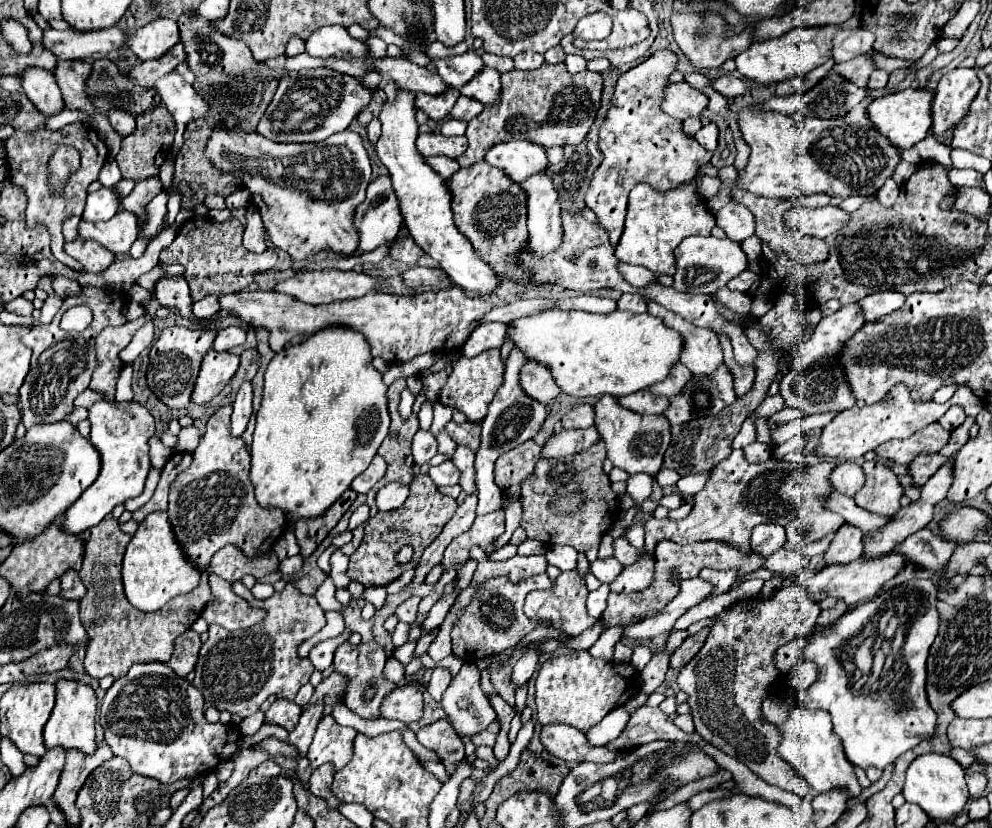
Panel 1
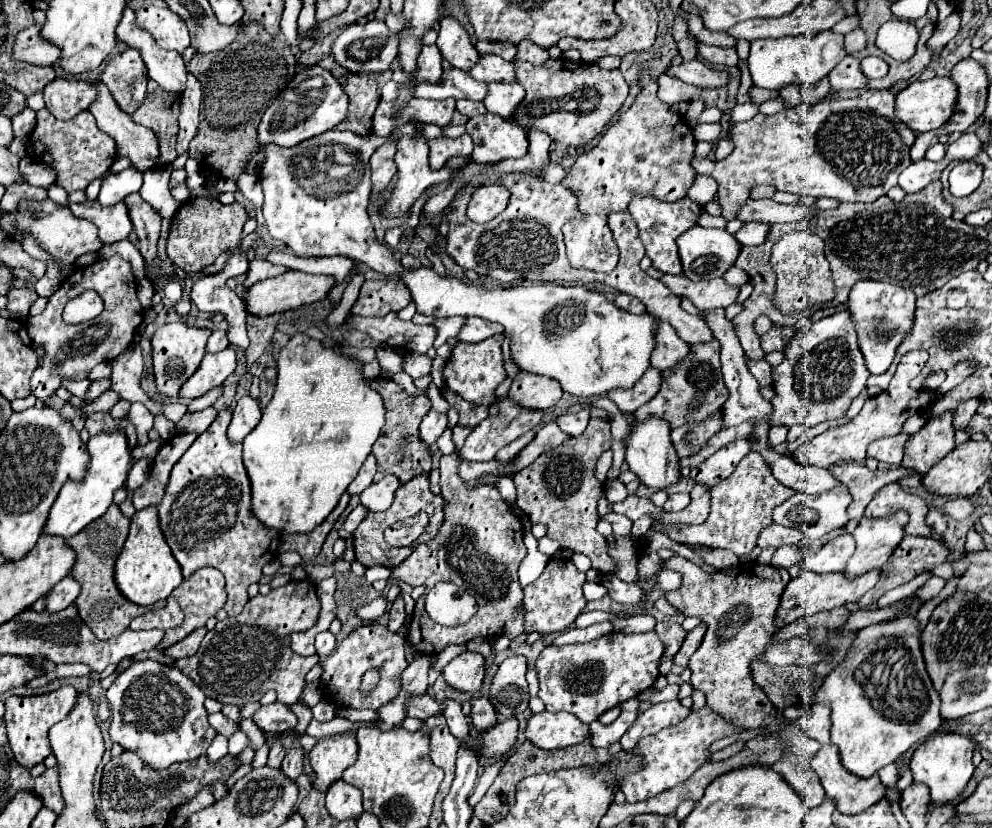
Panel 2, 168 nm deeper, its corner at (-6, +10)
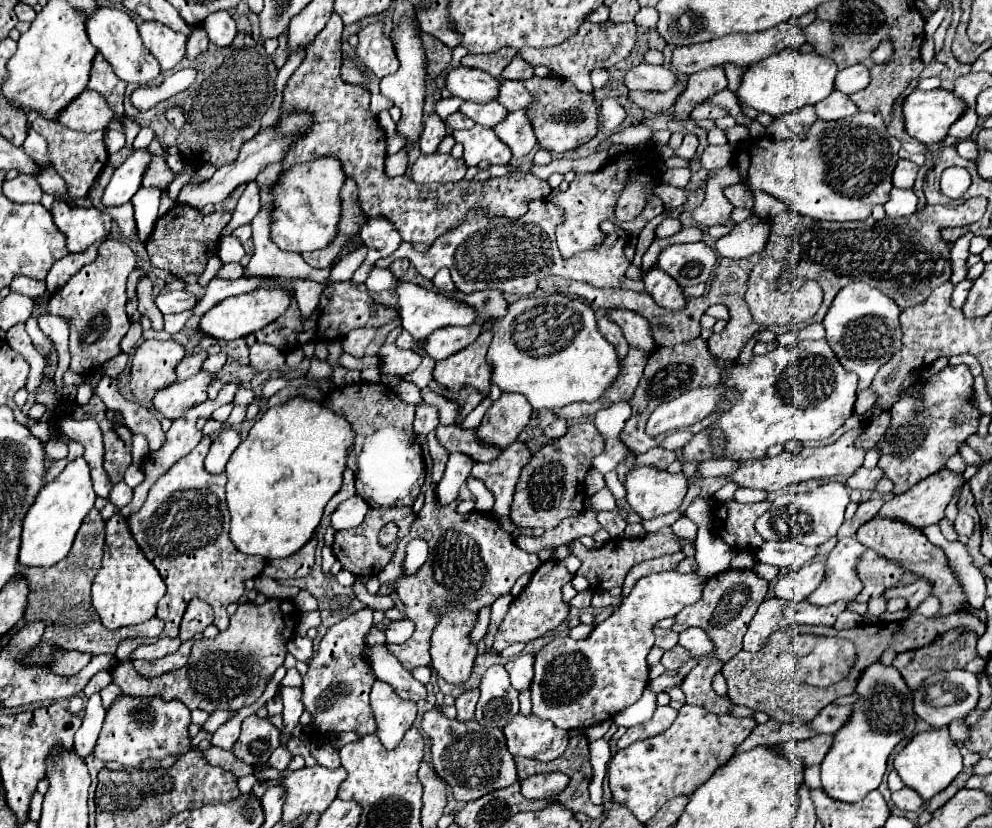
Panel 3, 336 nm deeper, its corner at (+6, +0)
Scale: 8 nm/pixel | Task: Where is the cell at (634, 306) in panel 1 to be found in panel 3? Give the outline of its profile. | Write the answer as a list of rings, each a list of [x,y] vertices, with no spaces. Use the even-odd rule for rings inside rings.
[[[604,314],[604,316],[598,320],[598,328],[600,328],[600,332],[604,334],[604,338],[616,346],[618,356],[624,358],[624,356],[628,354],[628,342],[626,342],[626,338],[624,338],[624,334],[622,334],[622,328],[620,328],[614,320],[610,320],[608,314]]]

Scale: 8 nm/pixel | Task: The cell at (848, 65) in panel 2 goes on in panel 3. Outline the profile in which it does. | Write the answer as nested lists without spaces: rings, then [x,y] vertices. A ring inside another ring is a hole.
[[[832,90],[832,94],[816,104],[816,114],[820,120],[840,120],[846,116],[852,116],[858,112],[856,104],[850,100],[848,94],[842,94],[840,90]]]

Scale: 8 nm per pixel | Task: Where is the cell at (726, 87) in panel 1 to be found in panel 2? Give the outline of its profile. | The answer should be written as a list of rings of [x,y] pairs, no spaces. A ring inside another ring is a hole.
[[[690,60],[690,62],[682,62],[680,66],[668,66],[666,68],[668,74],[680,78],[682,82],[688,84],[696,84],[700,88],[718,88],[724,86],[728,76],[724,70],[712,70],[710,66],[706,66],[700,60]]]

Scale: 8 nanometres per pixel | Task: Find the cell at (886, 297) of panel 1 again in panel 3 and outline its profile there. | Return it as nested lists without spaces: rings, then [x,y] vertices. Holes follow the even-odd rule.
[[[852,282],[836,294],[824,318],[826,340],[840,358],[844,370],[854,372],[858,376],[858,390],[866,390],[878,368],[902,348],[902,328],[898,318],[898,304],[864,282]]]

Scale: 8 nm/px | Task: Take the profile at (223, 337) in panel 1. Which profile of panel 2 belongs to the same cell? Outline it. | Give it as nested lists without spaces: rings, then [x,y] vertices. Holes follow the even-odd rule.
[[[214,330],[212,336],[208,338],[206,344],[206,352],[220,352],[228,346],[228,338],[226,338],[226,330]]]

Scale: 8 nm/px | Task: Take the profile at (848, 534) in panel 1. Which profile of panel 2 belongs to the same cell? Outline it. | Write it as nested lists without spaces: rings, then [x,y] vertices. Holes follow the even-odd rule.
[[[840,534],[828,544],[824,544],[816,554],[806,558],[802,562],[802,570],[816,572],[816,574],[842,572],[852,552],[854,552],[854,538],[850,534]]]

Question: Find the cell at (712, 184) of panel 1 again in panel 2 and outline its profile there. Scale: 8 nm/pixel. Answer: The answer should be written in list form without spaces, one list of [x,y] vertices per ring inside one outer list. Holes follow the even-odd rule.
[[[866,90],[854,98],[822,100],[814,106],[798,106],[774,116],[756,114],[748,122],[738,122],[732,128],[734,152],[724,160],[710,160],[694,156],[696,174],[710,174],[718,182],[718,200],[722,216],[726,220],[736,218],[740,204],[750,196],[750,188],[756,184],[770,184],[780,192],[812,198],[834,198],[840,202],[874,202],[896,186],[898,174],[910,164],[910,148],[916,134],[902,124],[894,114],[896,96],[890,90]]]

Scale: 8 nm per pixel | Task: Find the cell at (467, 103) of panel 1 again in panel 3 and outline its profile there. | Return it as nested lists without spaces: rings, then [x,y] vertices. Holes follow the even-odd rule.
[[[454,112],[454,114],[450,114],[450,116],[446,118],[446,124],[448,124],[450,128],[458,130],[458,128],[472,128],[476,122],[474,122],[474,120],[470,120],[468,116],[460,114],[460,112]]]

